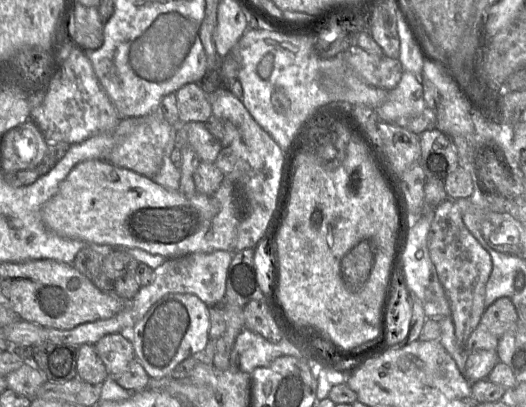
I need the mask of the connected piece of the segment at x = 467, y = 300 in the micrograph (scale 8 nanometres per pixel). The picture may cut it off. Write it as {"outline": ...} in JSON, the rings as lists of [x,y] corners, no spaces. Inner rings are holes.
{"outline":[[[470,197],[447,198],[436,208],[428,234],[430,258],[450,304],[457,343],[462,347],[465,347],[470,334],[480,324],[485,311],[486,283],[492,269],[489,254],[463,223],[463,214],[470,204]]]}

